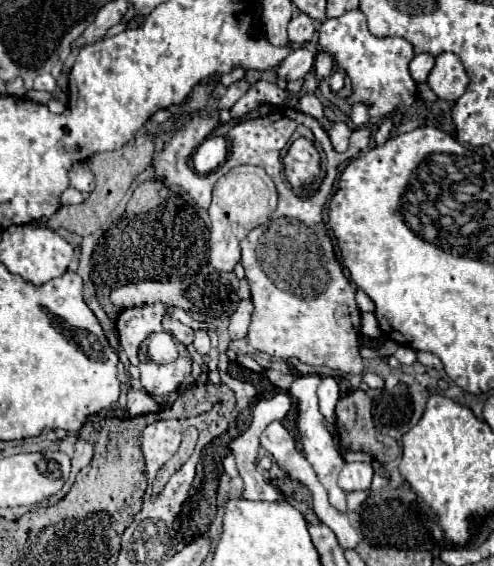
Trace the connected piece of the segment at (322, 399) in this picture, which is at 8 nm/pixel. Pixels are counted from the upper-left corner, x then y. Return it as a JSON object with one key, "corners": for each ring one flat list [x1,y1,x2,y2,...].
{"corners":[[325,376,321,380,321,384,319,384,317,394,319,394,319,410,321,410,321,414,325,418,334,418,335,422,335,408,340,399,340,388,337,380,331,378,331,376]]}

